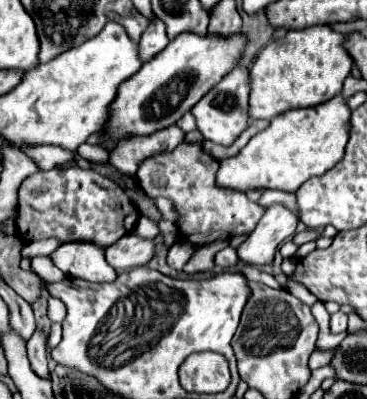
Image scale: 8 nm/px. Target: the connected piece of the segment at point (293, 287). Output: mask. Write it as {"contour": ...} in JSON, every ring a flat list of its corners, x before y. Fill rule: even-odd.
{"contour":[[287,277,287,283,289,283,289,291,291,291,297,299,301,299,303,303,313,305,313,303,317,301,317,297,315,297,315,295,311,295,311,291,309,291,305,285,299,285,299,283,297,283,297,281,293,281,291,277]]}

